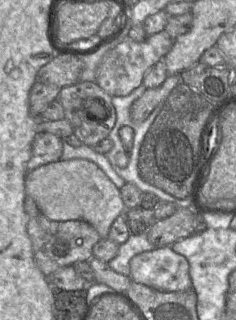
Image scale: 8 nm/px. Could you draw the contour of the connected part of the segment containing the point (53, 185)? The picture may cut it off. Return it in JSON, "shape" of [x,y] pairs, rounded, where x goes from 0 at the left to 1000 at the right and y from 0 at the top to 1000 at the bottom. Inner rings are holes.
{"shape":[[[369,497],[246,500],[119,538],[106,597],[208,688],[360,691],[407,716],[428,747],[458,744],[470,703],[534,659],[508,591],[415,516]]]}

